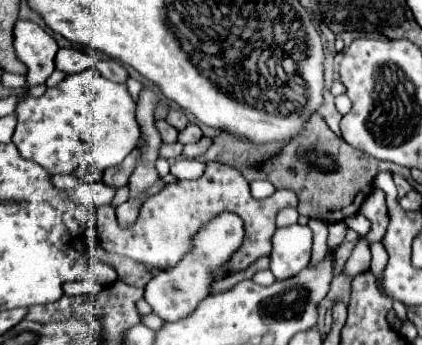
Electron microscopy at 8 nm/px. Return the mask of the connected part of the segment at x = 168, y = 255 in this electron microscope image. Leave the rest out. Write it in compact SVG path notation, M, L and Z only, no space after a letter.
M205 161L205 173L195 181L175 181L165 185L159 193L151 195L147 203L143 205L143 211L139 213L137 221L123 229L119 233L119 225L115 223L113 207L103 205L95 211L97 215L97 237L103 245L103 249L113 249L115 255L131 257L133 261L139 261L149 267L157 269L171 269L175 267L187 253L193 249L193 237L197 231L207 225L211 219L221 215L223 211L235 213L243 219L245 225L245 237L241 247L231 255L231 259L215 271L215 279L225 279L231 273L247 269L251 263L255 263L259 257L265 257L271 253L271 235L275 233L275 213L283 207L297 207L297 197L293 191L275 191L271 197L257 201L249 193L249 183L243 177L243 173L227 163L219 161Z

